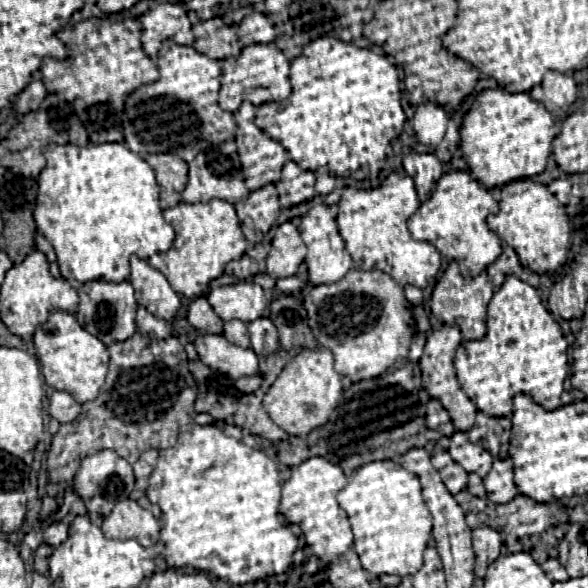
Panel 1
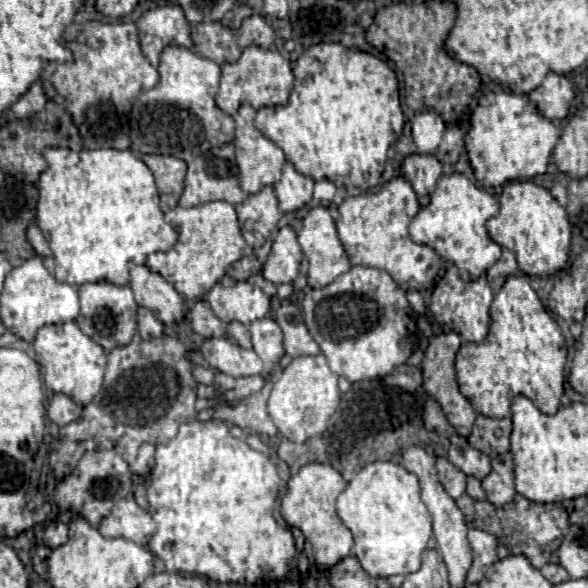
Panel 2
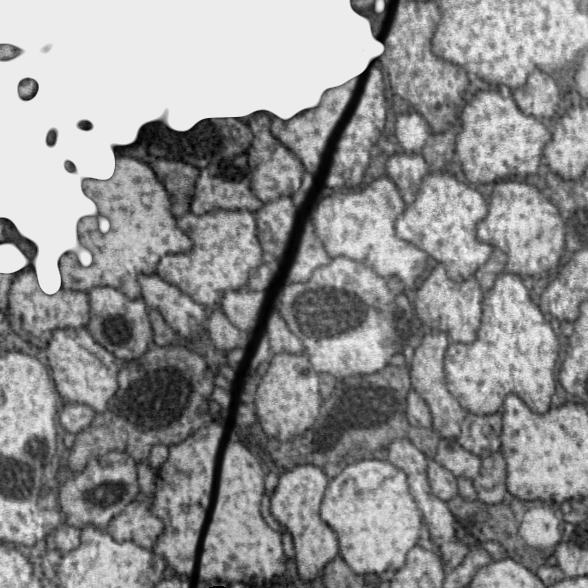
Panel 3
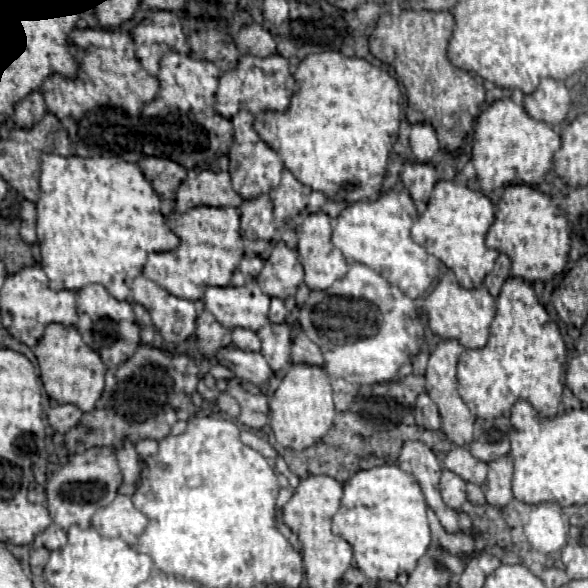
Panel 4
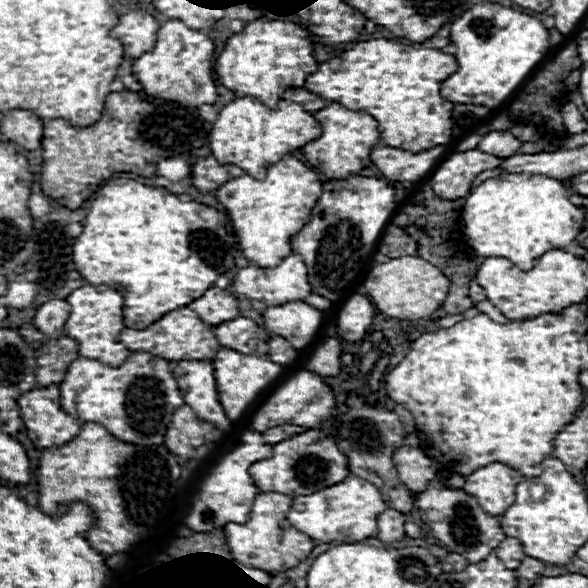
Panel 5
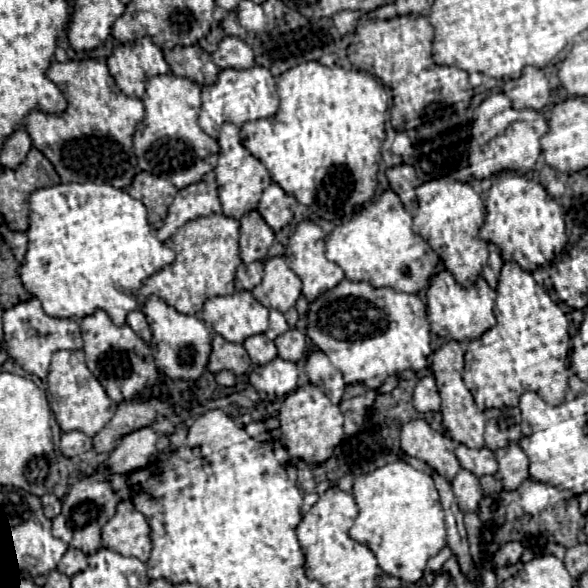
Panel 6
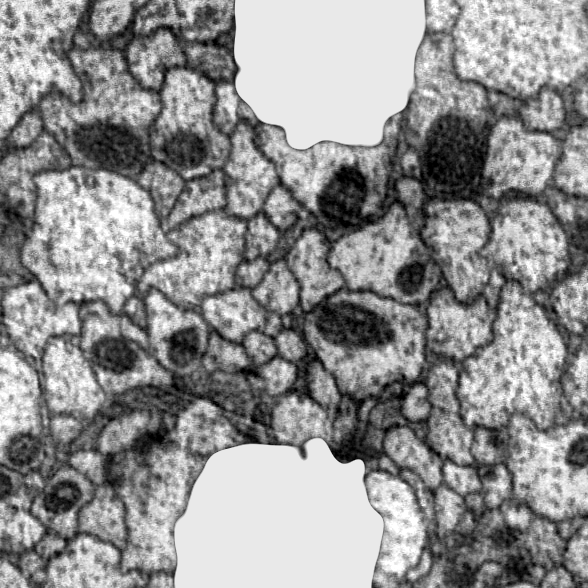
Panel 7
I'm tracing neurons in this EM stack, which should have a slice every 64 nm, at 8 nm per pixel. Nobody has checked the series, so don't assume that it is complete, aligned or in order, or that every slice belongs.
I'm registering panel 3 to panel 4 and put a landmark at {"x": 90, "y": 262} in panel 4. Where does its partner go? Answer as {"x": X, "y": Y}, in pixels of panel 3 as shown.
{"x": 99, "y": 265}

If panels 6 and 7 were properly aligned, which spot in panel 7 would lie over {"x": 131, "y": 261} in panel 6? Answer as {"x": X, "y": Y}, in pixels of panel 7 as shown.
{"x": 134, "y": 248}

